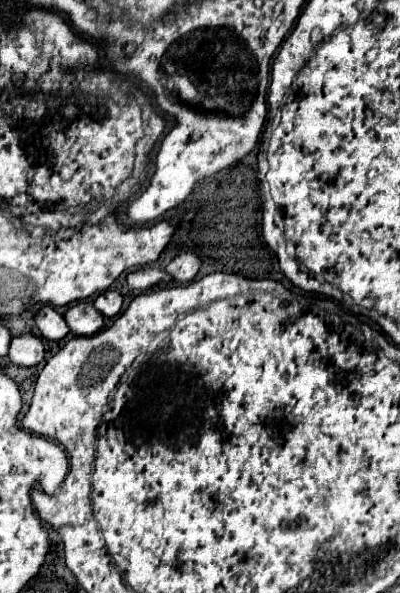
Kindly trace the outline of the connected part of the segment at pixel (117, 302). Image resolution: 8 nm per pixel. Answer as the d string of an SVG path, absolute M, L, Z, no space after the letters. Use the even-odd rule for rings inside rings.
M106 290L106 292L102 292L102 294L96 296L94 308L96 308L102 316L106 316L106 318L114 318L114 316L120 312L120 308L122 308L122 296L120 296L118 292Z

